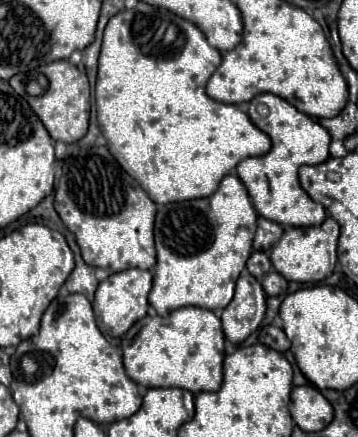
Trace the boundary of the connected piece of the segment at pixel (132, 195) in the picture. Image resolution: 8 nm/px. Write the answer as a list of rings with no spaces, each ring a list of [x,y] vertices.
[[[68,144],[62,176],[56,184],[54,208],[64,226],[76,236],[82,258],[88,266],[104,268],[108,272],[154,268],[156,204],[148,198],[142,186],[120,168],[106,146]]]

